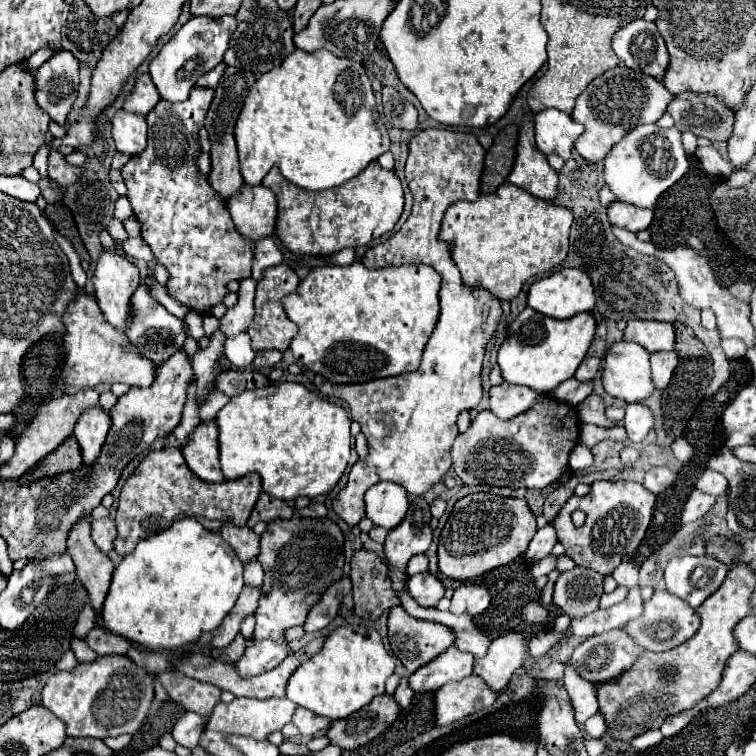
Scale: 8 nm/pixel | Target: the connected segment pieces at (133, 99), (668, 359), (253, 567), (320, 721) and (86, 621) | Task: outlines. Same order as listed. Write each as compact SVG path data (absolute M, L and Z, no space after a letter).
M140 75L136 77L136 83L130 91L130 95L124 101L124 109L130 113L148 113L154 109L154 105L160 101L156 87L152 85L150 75Z
M668 351L668 353L654 353L650 357L650 365L652 365L652 383L656 389L664 389L670 383L670 377L678 365L678 355L676 351Z
M256 557L244 563L244 583L246 585L258 589L262 585L262 577L264 577L264 569Z
M298 707L294 717L292 717L292 723L298 727L298 731L304 735L304 737L314 737L314 735L320 735L328 729L330 725L330 719L328 717L320 717L304 707Z
M86 603L80 613L78 613L78 619L76 619L76 627L74 627L74 637L80 637L84 639L84 635L96 625L96 613L90 609L90 605Z

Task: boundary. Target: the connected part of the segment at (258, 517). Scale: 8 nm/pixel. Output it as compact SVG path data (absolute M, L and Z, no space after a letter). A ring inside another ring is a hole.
M262 493L252 509L252 515L248 519L248 527L254 527L258 521L272 521L272 519L290 519L294 513L294 509L276 497L270 497L266 493Z

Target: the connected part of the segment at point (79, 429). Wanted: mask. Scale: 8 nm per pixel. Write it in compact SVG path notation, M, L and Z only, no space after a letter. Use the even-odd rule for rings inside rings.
M100 405L90 407L80 415L74 427L74 437L80 443L84 465L90 465L90 461L96 461L108 429L110 429L110 415Z

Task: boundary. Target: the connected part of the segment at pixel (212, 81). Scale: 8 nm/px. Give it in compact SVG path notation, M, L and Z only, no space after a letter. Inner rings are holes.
M220 63L218 67L214 67L214 69L212 69L212 71L208 71L206 75L202 75L202 77L196 81L196 85L198 85L198 87L214 89L214 87L218 85L218 77L224 73L224 69L226 69L226 65L224 65L224 63Z

